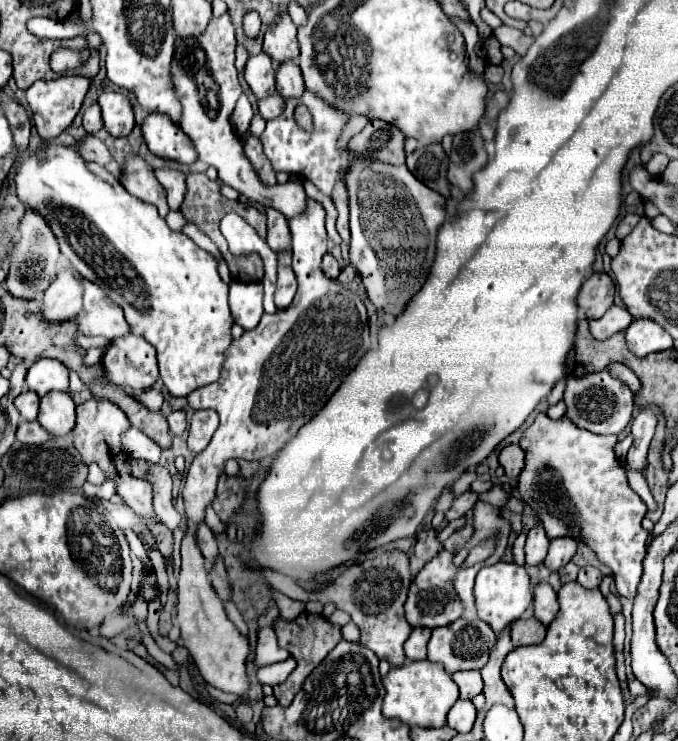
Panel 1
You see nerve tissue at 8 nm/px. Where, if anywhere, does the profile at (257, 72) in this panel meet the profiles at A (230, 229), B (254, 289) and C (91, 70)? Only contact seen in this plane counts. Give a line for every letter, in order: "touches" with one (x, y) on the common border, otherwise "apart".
A: apart
B: apart
C: apart

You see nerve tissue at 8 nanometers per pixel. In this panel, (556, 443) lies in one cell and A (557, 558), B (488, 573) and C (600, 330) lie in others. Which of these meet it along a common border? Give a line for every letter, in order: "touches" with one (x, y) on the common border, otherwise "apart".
A: touches (567, 535)
B: apart
C: apart

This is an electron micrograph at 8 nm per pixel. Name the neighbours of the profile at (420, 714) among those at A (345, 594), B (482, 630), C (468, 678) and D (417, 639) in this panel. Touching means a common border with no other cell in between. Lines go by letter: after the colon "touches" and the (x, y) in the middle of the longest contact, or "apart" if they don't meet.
A: touches (399, 665)
B: touches (441, 665)
C: touches (456, 685)
D: touches (417, 660)

